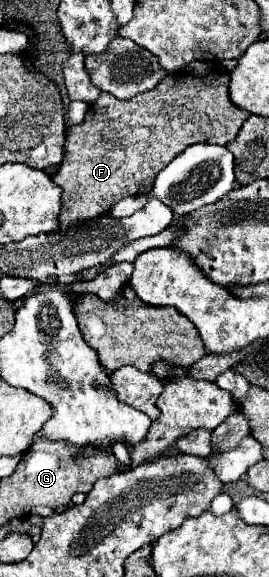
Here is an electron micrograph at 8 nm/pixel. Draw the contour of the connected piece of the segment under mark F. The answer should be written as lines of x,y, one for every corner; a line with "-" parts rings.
178,71
166,75
154,91
144,91
130,101
102,93
90,103
84,121
68,131
64,161
52,177
64,189
60,225
100,217
120,199
148,193
156,175
188,145
234,141
250,113
230,103
228,85
228,71
210,71
206,77

